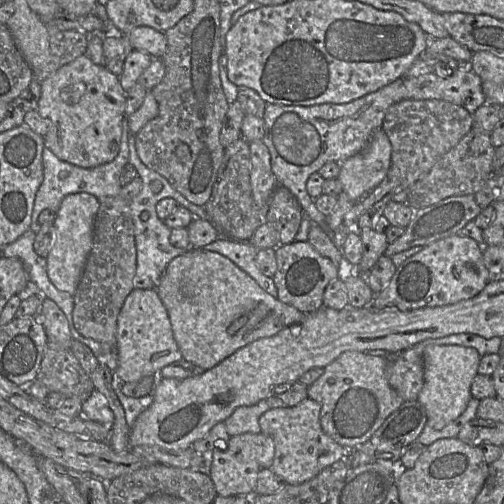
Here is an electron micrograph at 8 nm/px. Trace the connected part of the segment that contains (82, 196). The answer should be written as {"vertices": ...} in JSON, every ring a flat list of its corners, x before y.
{"vertices":[[86,193,68,194,62,200,53,221,54,241,46,257,47,274,53,285,71,296,75,293,87,256,93,244,93,230,99,209,96,196]]}

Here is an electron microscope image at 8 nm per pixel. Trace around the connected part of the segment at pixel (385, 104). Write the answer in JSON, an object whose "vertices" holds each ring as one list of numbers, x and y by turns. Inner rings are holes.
{"vertices":[[461,68,446,77,435,73,414,77,403,76,375,92,343,104,289,106,267,103,265,107,262,141,269,150,271,169,278,184,285,186,295,195,304,215,317,223,342,253,344,238,329,227,326,216,316,208,314,199,306,189,307,180,312,173,318,173,327,162,341,163,361,152,372,135,382,128,389,107,408,99,444,100,462,106,470,114,488,101,482,89,481,78,468,68]]}

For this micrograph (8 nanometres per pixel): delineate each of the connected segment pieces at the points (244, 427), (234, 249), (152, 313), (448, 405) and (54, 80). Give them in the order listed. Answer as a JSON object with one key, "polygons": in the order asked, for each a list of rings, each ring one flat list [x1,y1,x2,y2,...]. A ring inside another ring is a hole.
{"polygons":[[[265,399,252,406,241,406,236,408,223,422,227,433,230,437,244,433,261,433,259,418,269,409,271,408]],[[219,236,215,241,202,248,205,251,219,253,230,259,241,270,252,277,257,284,271,296,277,298,277,288,272,278,265,276,256,263,258,249,250,242,235,241]],[[134,288,126,297,117,318,116,353,118,365,115,375,119,384,159,375,163,367,183,358,174,339,168,312,156,289]],[[432,344,424,349,424,385,417,400,424,407,431,427,441,430,466,410,472,398,471,384,478,375,480,360,481,355,473,347]],[[85,53,52,73,41,84,36,111,47,121,45,147,62,161,94,168,118,154,125,119,126,92,119,77,94,64]]]}

